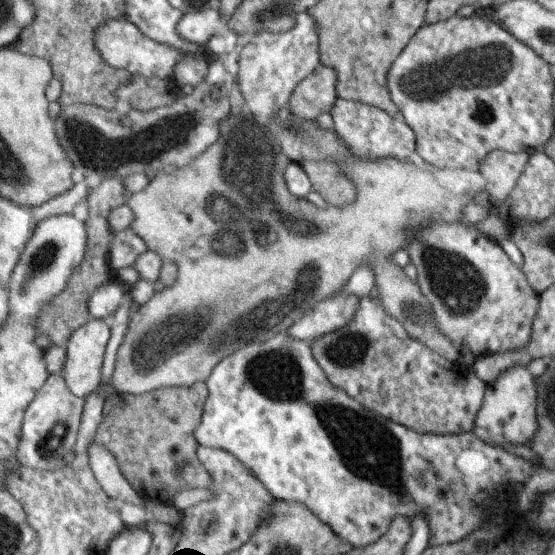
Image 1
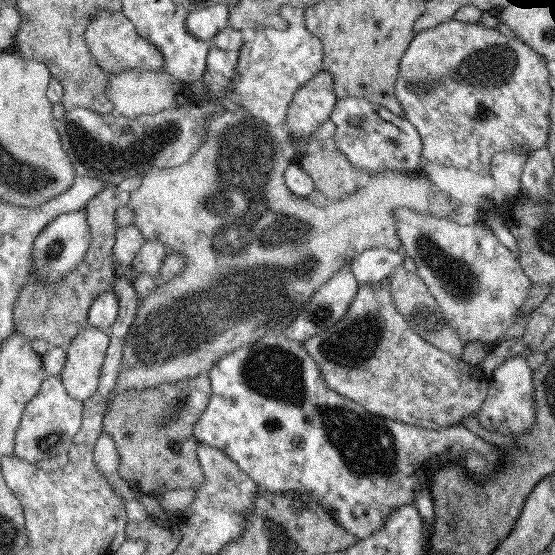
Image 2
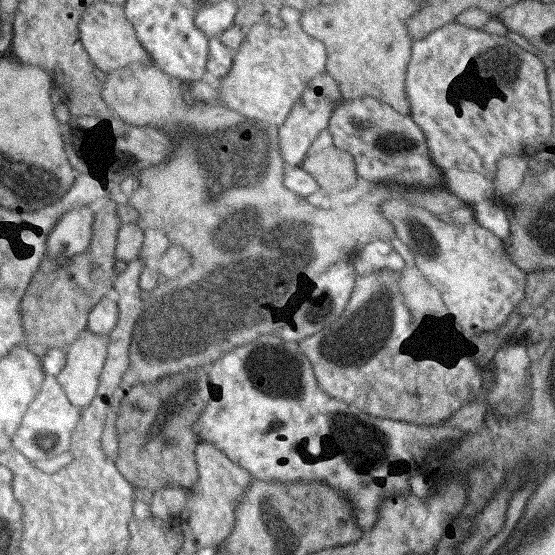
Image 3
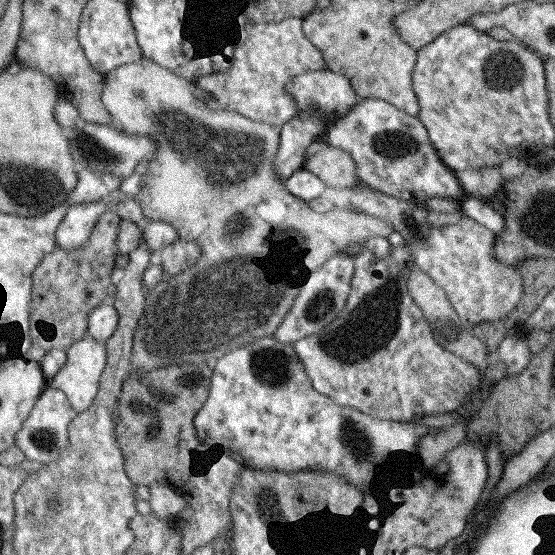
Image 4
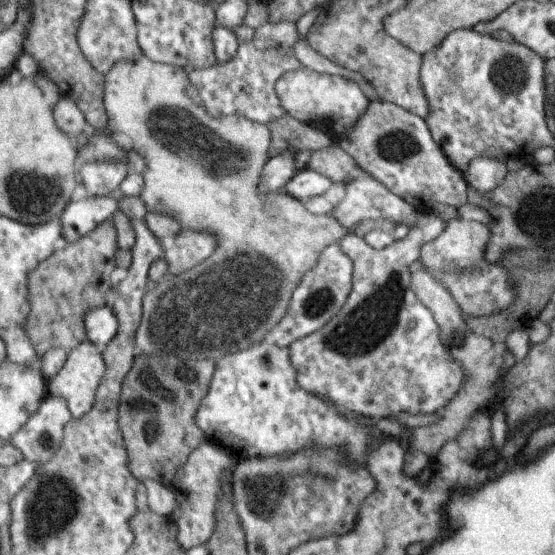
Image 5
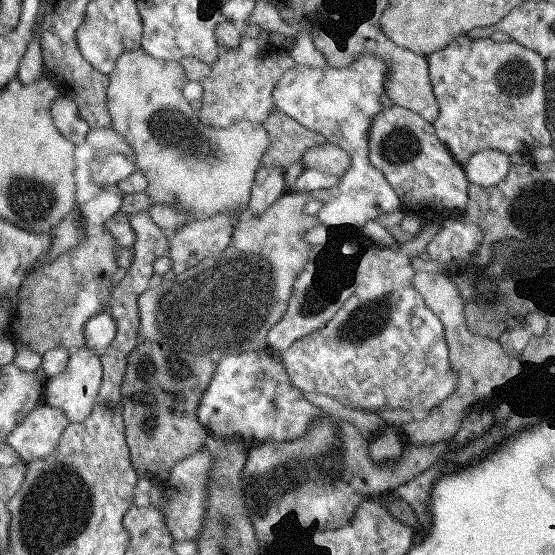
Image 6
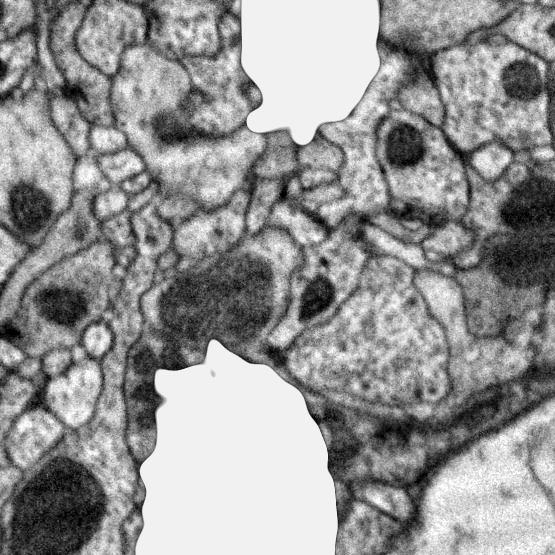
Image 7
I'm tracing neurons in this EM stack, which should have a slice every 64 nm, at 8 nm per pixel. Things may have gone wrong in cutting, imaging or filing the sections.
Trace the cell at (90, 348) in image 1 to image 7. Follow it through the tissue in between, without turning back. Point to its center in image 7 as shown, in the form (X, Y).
(73, 398)

